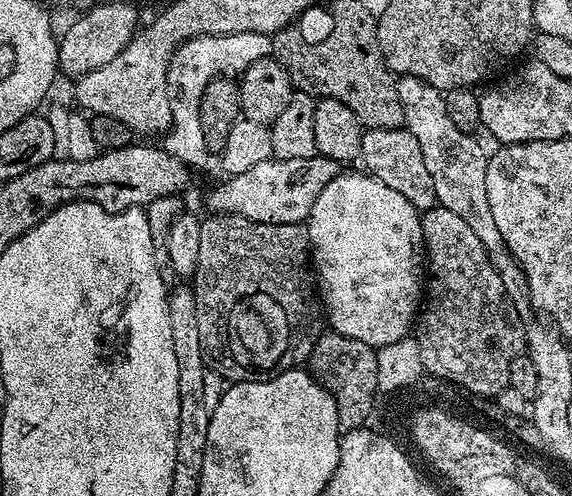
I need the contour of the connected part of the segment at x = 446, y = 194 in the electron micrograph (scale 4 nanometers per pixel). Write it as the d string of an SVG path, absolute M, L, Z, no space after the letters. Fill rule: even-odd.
M400 76L397 81L399 98L403 108L403 124L417 139L421 146L421 155L425 158L425 167L433 179L433 191L436 202L448 208L454 214L465 219L470 230L481 239L488 259L504 281L505 291L511 296L511 302L521 315L532 312L531 298L527 292L527 281L523 277L523 268L515 261L514 255L507 249L501 231L493 219L493 210L489 208L489 195L485 195L485 171L488 154L474 140L470 133L462 133L449 119L447 98L438 89L416 77Z

